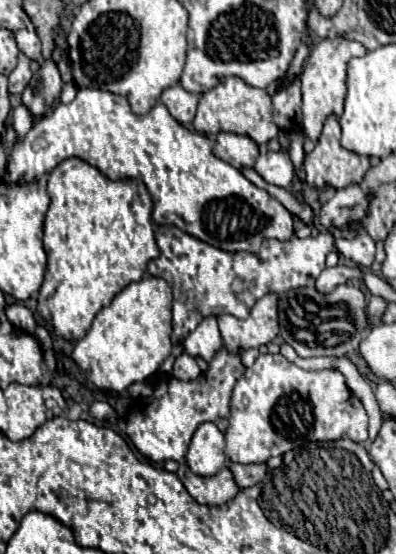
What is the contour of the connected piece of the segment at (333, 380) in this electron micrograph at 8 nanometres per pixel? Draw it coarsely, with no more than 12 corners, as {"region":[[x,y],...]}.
{"region":[[266,353],[238,379],[230,461],[368,439],[340,371]]}

